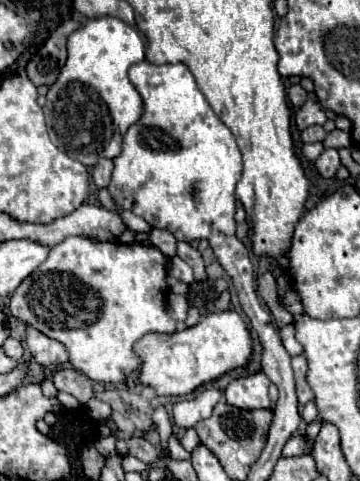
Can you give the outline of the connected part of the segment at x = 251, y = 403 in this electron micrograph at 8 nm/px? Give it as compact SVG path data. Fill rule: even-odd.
M256 373L244 379L232 381L224 397L230 405L236 405L238 409L252 411L252 409L272 409L272 401L268 397L268 385L270 379L264 373Z

